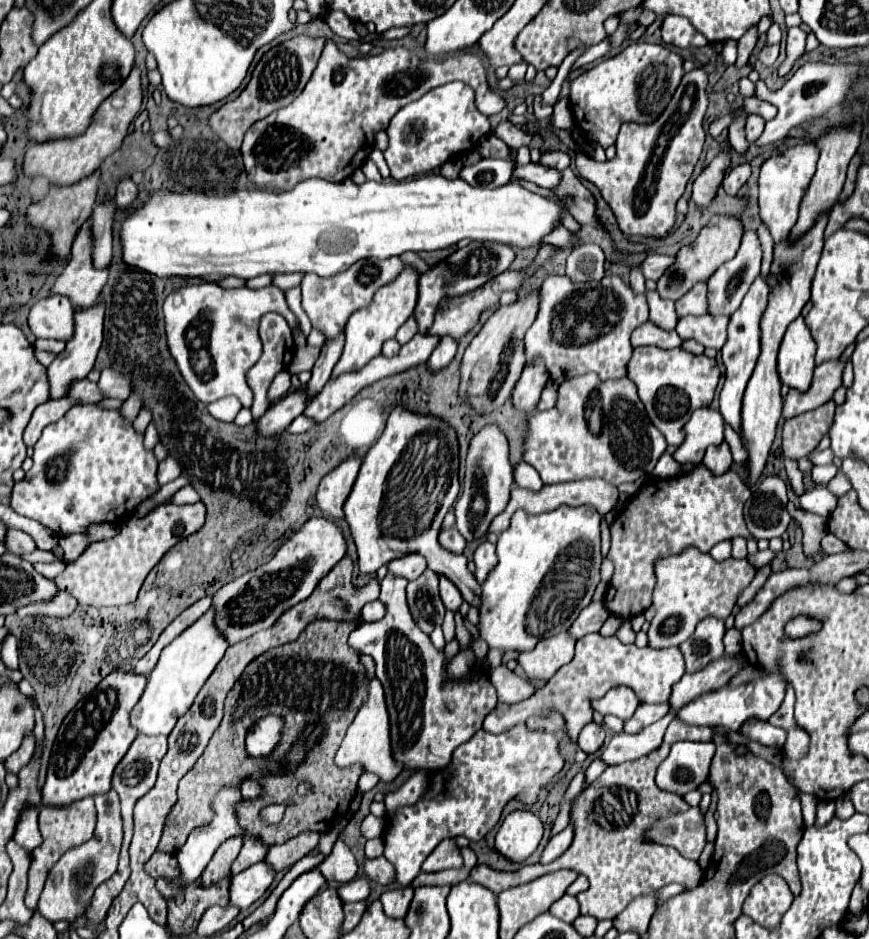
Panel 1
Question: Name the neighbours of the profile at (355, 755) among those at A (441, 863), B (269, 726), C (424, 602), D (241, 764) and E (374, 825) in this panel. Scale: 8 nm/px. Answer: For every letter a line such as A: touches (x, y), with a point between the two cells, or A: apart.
A: apart
B: apart
C: apart
D: touches (346, 730)
E: apart

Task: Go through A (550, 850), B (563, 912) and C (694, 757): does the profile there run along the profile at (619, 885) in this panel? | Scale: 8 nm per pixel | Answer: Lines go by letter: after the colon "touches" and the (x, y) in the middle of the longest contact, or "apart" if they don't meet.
A: touches (566, 848)
B: touches (578, 903)
C: touches (655, 777)

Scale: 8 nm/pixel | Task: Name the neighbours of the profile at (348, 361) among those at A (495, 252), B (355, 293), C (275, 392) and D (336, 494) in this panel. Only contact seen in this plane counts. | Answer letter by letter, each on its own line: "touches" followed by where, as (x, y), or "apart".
A: touches (417, 295)
B: touches (372, 299)
C: apart
D: apart

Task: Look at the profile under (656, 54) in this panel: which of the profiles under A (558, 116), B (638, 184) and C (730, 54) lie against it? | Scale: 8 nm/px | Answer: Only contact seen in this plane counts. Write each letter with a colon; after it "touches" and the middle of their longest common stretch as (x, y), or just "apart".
A: touches (571, 110)
B: touches (654, 118)
C: apart

